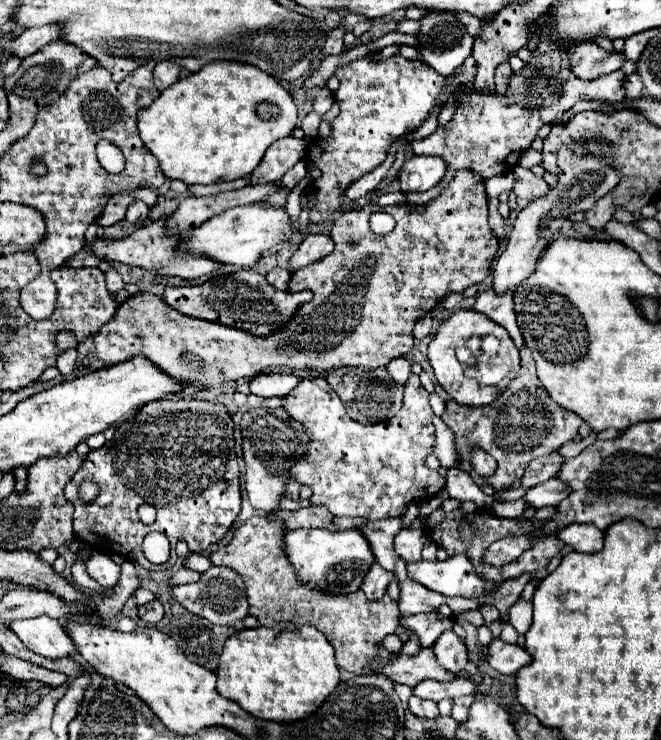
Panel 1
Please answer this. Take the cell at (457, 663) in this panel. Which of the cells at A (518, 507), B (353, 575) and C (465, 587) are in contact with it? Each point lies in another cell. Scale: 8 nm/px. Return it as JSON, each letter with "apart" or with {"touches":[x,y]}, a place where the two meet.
{"A":"apart","B":"apart","C":"apart"}

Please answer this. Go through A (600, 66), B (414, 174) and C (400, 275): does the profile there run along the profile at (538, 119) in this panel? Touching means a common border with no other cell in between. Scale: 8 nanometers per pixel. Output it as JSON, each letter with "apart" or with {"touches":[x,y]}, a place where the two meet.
{"A":{"touches":[590,79]},"B":{"touches":[438,182]},"C":{"touches":[446,185]}}

